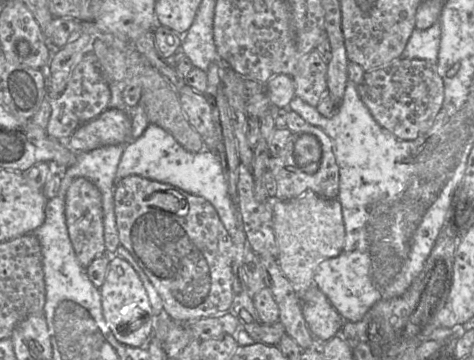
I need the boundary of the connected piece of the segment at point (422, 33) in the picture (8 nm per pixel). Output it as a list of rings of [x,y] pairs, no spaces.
[[[439,20],[426,30],[415,28],[407,42],[402,58],[420,59],[437,65],[440,38]]]

